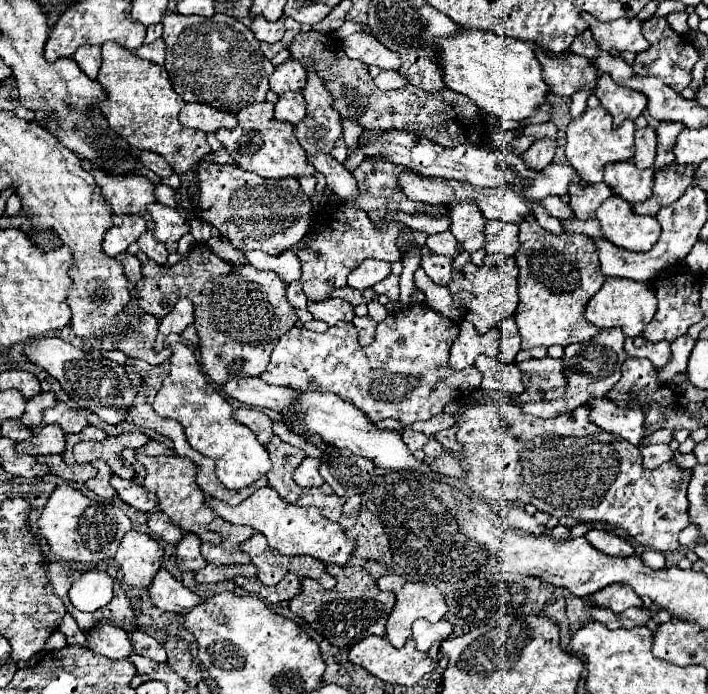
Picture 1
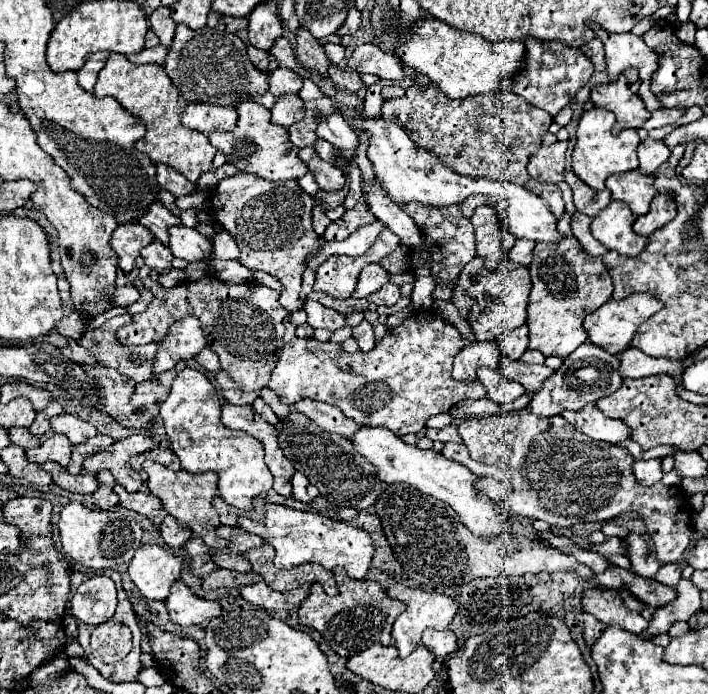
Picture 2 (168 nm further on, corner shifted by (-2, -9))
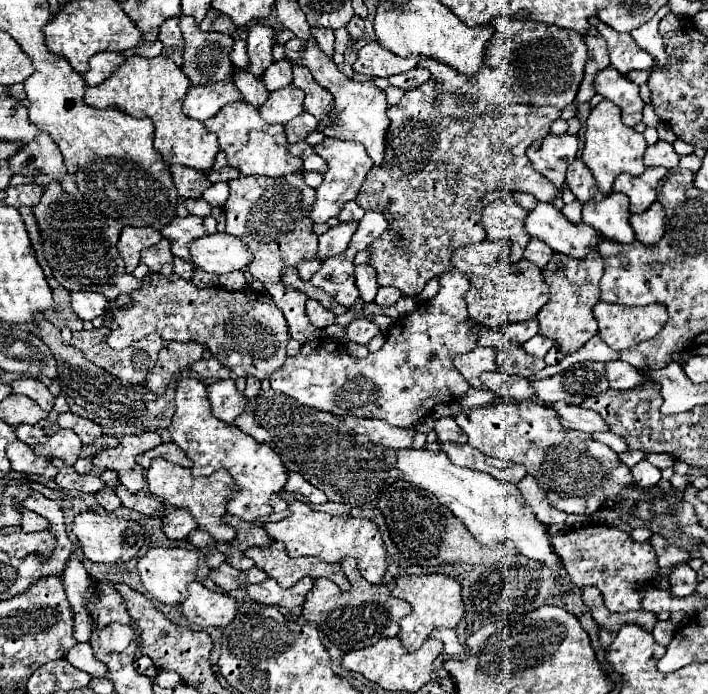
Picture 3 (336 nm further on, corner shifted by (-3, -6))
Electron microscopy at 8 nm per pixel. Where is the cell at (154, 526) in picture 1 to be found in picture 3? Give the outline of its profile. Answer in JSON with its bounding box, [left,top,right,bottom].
[163,508,197,540]

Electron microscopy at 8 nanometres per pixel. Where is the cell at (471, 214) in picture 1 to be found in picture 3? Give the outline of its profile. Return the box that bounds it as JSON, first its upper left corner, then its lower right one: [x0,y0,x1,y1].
[483,196,529,261]

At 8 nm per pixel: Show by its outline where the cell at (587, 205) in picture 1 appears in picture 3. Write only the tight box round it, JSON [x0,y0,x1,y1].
[567,158,605,204]

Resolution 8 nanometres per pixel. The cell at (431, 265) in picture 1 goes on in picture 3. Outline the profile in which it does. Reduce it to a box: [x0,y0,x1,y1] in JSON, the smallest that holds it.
[269,270,477,428]

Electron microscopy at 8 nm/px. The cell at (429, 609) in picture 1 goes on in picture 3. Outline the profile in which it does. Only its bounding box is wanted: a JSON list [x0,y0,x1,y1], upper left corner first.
[391,574,463,652]

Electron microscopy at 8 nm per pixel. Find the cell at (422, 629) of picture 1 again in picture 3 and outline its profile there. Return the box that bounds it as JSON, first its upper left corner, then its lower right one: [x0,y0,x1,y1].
[429,628,465,656]

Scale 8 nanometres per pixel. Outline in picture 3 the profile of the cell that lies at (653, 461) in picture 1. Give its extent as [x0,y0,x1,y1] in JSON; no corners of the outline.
[631,460,661,490]

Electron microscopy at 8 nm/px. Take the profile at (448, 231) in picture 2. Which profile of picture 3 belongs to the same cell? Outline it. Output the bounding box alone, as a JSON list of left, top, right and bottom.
[357,80,561,296]

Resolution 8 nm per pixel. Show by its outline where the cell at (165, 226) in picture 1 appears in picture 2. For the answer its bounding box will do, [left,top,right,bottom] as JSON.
[170,225,214,261]

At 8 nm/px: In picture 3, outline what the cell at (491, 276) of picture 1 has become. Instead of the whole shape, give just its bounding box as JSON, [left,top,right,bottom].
[451,240,549,328]

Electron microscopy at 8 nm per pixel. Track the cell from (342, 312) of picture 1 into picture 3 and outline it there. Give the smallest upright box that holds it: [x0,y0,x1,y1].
[307,300,335,328]

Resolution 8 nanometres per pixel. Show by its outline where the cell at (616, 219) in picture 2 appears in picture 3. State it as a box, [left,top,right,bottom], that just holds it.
[583,194,635,244]

